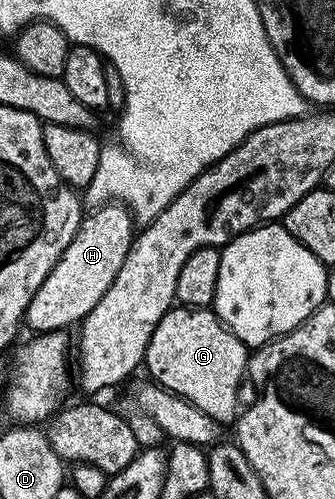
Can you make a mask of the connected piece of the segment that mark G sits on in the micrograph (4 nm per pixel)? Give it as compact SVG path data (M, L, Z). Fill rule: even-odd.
M173 308L154 328L144 366L151 381L182 396L194 408L202 408L215 422L232 424L238 417L236 397L240 381L246 378L249 357L249 347L238 341L211 309Z

